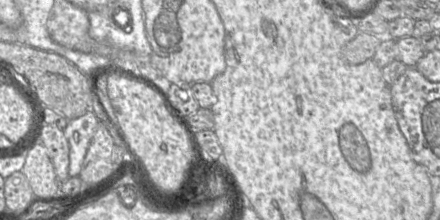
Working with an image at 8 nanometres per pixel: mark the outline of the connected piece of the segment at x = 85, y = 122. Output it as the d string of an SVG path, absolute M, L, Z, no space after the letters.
M93 111L68 120L63 130L69 143L69 177L79 176L90 142L98 128L99 119Z

